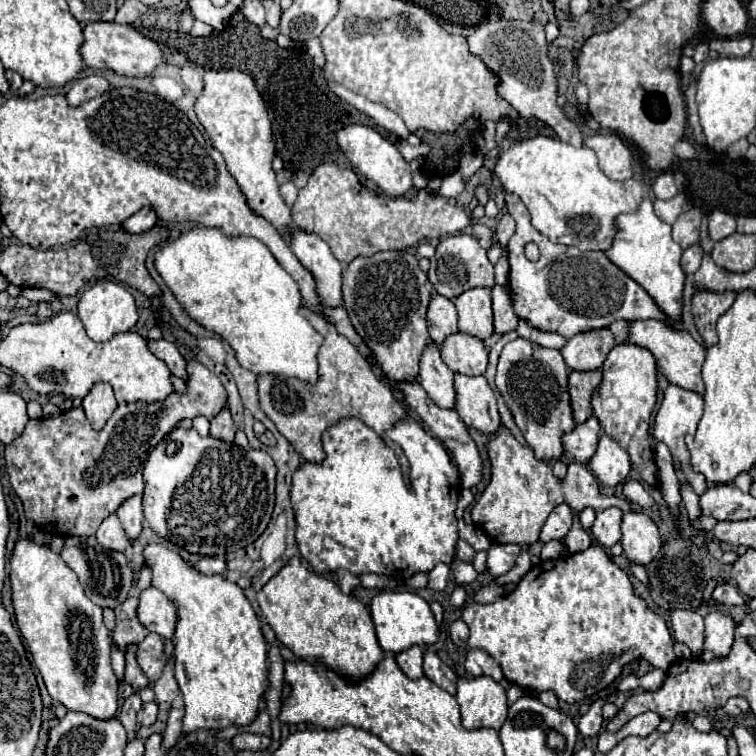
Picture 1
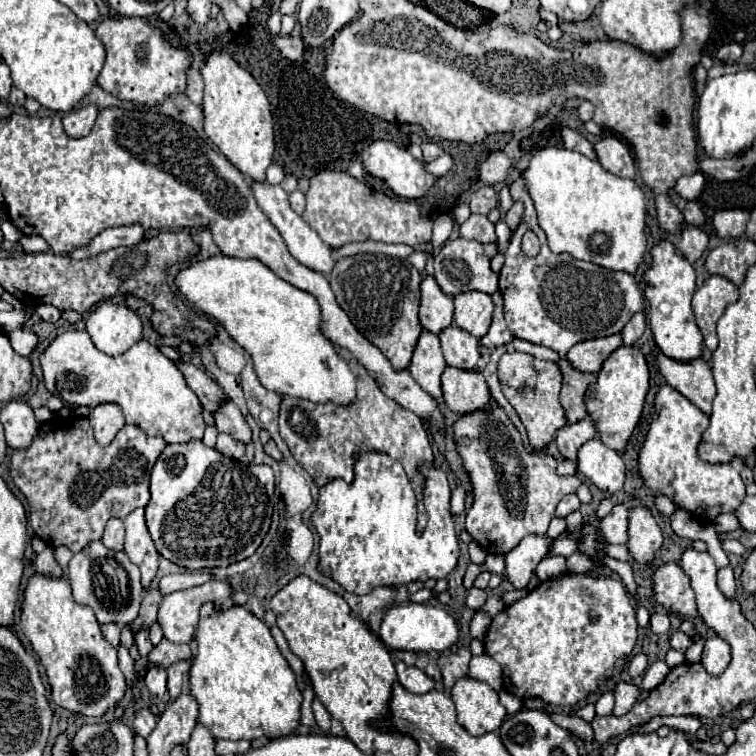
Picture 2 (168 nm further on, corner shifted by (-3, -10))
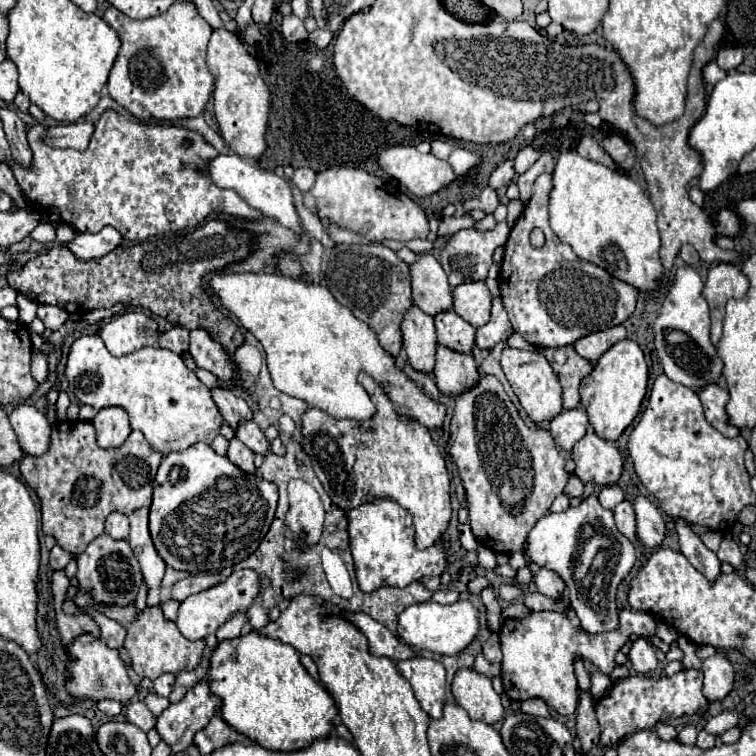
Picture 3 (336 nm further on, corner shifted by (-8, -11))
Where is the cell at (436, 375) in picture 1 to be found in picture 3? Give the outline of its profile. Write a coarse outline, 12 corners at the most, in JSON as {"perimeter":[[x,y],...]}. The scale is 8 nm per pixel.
{"perimeter":[[411,306],[401,330],[409,364],[433,374],[433,318]]}

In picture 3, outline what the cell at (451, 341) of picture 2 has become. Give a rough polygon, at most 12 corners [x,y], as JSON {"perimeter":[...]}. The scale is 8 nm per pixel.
{"perimeter":[[453,310],[435,320],[437,340],[461,354],[471,354],[475,328]]}

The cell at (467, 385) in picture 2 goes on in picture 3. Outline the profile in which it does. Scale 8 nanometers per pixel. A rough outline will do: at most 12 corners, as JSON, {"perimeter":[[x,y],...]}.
{"perimeter":[[437,348],[435,380],[445,396],[479,384],[473,356]]}

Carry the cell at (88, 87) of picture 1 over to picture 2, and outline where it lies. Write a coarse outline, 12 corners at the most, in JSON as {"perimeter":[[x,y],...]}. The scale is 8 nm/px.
{"perimeter":[[94,105],[62,117],[66,135],[76,139],[92,131],[98,109]]}

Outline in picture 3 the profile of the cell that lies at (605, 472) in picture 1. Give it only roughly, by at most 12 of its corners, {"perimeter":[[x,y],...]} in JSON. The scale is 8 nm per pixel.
{"perimeter":[[587,432],[571,450],[575,476],[611,486],[623,474],[613,442]]}

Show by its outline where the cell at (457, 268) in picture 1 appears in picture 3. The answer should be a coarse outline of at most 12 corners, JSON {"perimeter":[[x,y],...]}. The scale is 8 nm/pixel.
{"perimeter":[[509,226],[459,230],[439,254],[451,288],[487,278]]}

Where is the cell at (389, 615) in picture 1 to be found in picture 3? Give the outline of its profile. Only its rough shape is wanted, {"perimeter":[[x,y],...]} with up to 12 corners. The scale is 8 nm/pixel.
{"perimeter":[[465,598],[399,614],[397,634],[417,650],[455,656],[479,630]]}

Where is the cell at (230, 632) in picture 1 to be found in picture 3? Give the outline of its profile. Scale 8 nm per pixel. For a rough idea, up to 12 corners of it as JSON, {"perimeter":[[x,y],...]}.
{"perimeter":[[255,630],[221,640],[217,714],[263,748],[329,736],[331,694]]}

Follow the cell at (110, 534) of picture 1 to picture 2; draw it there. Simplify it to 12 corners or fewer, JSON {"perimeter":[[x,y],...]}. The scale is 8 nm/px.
{"perimeter":[[112,517],[106,523],[102,543],[122,551],[124,523]]}

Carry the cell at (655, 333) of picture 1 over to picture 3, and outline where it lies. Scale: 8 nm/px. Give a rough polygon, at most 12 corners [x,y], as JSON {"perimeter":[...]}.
{"perimeter":[[719,384],[697,390],[707,422],[725,436],[739,430],[727,424],[725,404],[729,392]]}

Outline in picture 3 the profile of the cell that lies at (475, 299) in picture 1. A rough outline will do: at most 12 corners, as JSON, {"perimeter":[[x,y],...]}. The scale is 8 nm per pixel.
{"perimeter":[[485,282],[457,286],[453,310],[475,328],[491,318]]}

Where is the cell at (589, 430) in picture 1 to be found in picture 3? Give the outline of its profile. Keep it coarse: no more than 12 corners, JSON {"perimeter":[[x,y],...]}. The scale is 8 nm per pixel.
{"perimeter":[[583,406],[551,420],[549,432],[569,452],[587,434]]}

